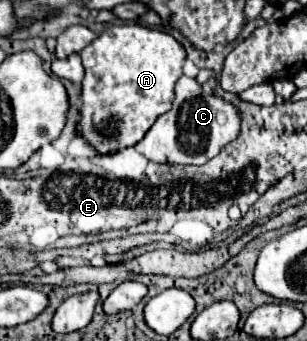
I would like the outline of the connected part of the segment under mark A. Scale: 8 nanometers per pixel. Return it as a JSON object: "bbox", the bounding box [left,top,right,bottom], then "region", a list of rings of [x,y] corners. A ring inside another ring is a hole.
{"bbox":[80,23,186,153],"region":[[[140,23],[112,25],[100,33],[82,53],[82,63],[86,69],[86,77],[82,81],[82,119],[80,131],[100,153],[110,153],[122,147],[136,145],[152,123],[172,109],[174,101],[174,85],[182,77],[182,67],[186,59],[186,51],[180,41],[176,41],[170,33],[158,31]]]}

